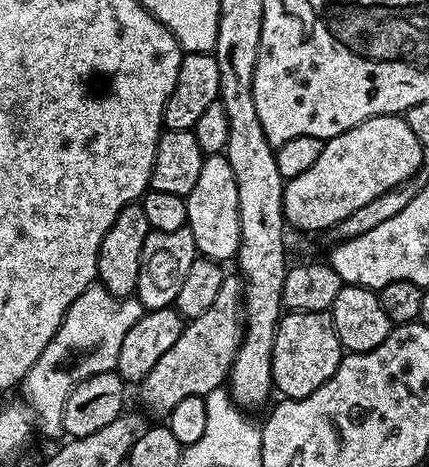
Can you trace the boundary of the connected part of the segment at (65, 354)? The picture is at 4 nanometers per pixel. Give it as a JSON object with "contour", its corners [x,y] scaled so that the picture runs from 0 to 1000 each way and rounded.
{"contour":[[[217,610],[203,615],[163,662],[154,662],[154,679],[145,679],[145,696],[135,696],[135,713],[112,726],[107,747],[98,747],[98,764],[79,773],[79,782],[56,803],[51,839],[56,837],[54,861],[68,880],[75,882],[82,904],[89,908],[89,923],[112,940],[131,940],[149,931],[145,910],[145,884],[154,876],[154,850],[163,850],[184,820],[200,816],[200,807],[219,807],[228,799],[268,794],[275,782],[275,756],[284,747],[284,728],[294,724],[294,713],[303,713],[312,687],[322,687],[336,677],[336,655],[315,636],[277,640],[266,636],[245,615]]]}

